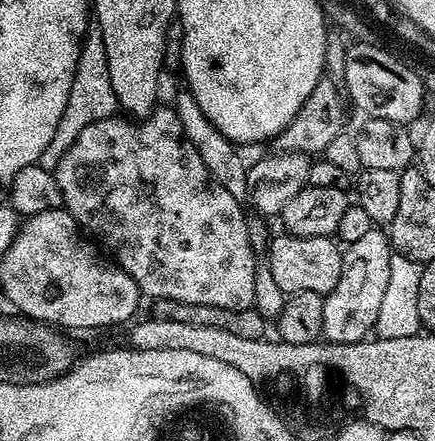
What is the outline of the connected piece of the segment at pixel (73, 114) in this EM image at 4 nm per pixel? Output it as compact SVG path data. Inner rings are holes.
M93 25L86 30L79 53L79 61L75 65L75 77L71 81L71 93L67 97L67 109L63 109L63 117L55 129L55 137L51 137L51 145L43 149L39 166L48 171L56 172L59 161L67 149L91 125L100 119L112 119L118 110L115 93L112 91L111 81L108 77L107 57L104 53L103 37L98 26Z

